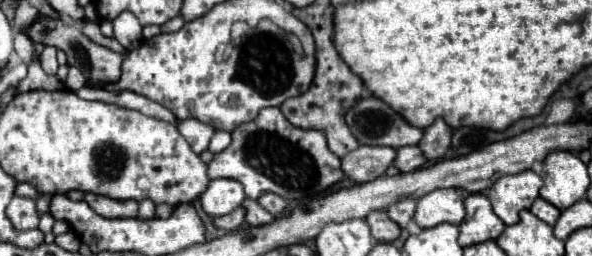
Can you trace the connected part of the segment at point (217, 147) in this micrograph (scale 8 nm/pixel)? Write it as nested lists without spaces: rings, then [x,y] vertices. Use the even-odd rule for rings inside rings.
[[[217,132],[217,134],[211,138],[209,150],[215,154],[215,152],[225,150],[229,144],[231,144],[231,134],[229,134],[229,132]]]

